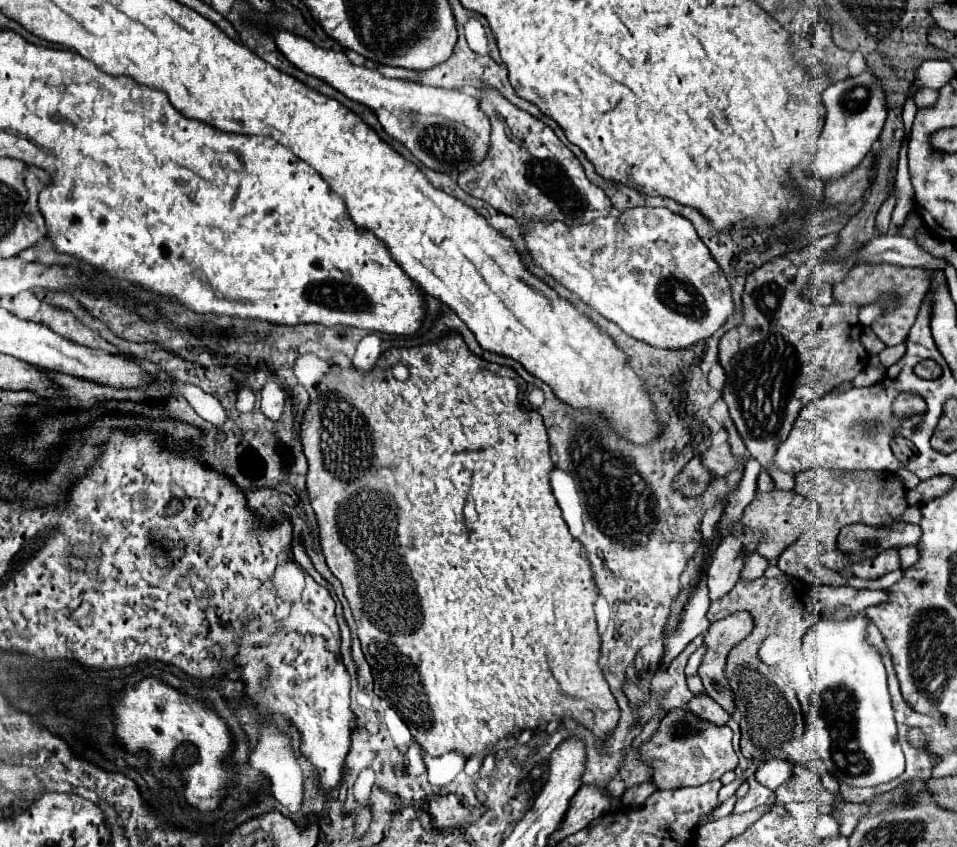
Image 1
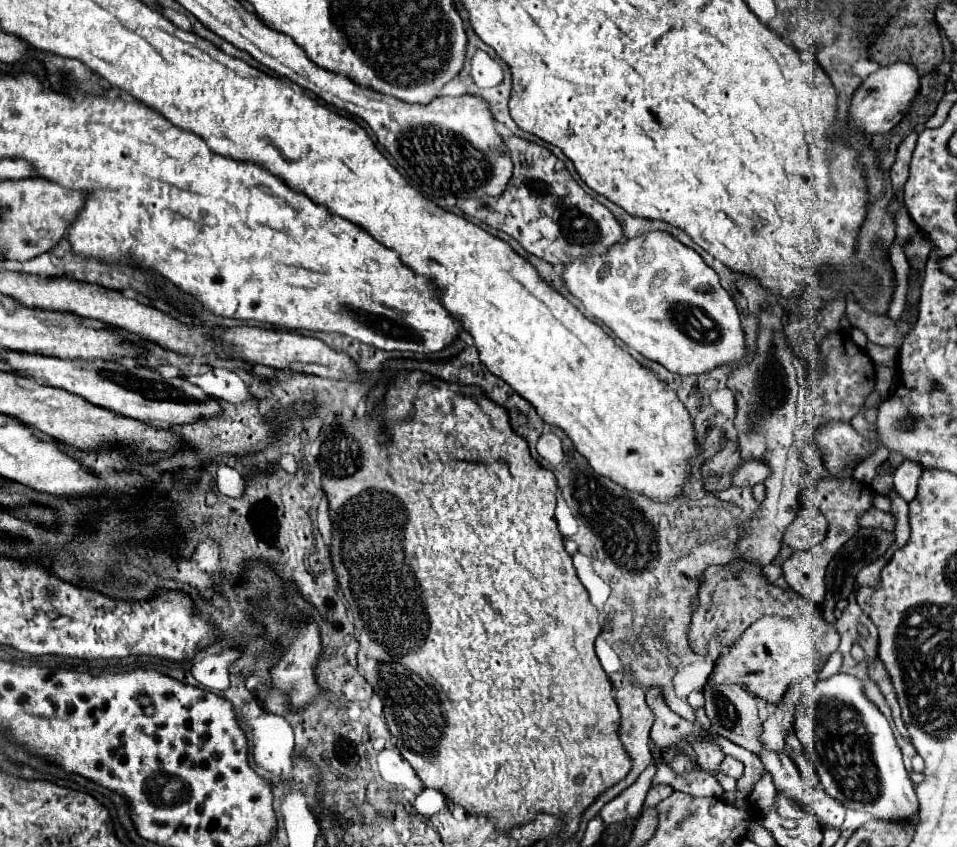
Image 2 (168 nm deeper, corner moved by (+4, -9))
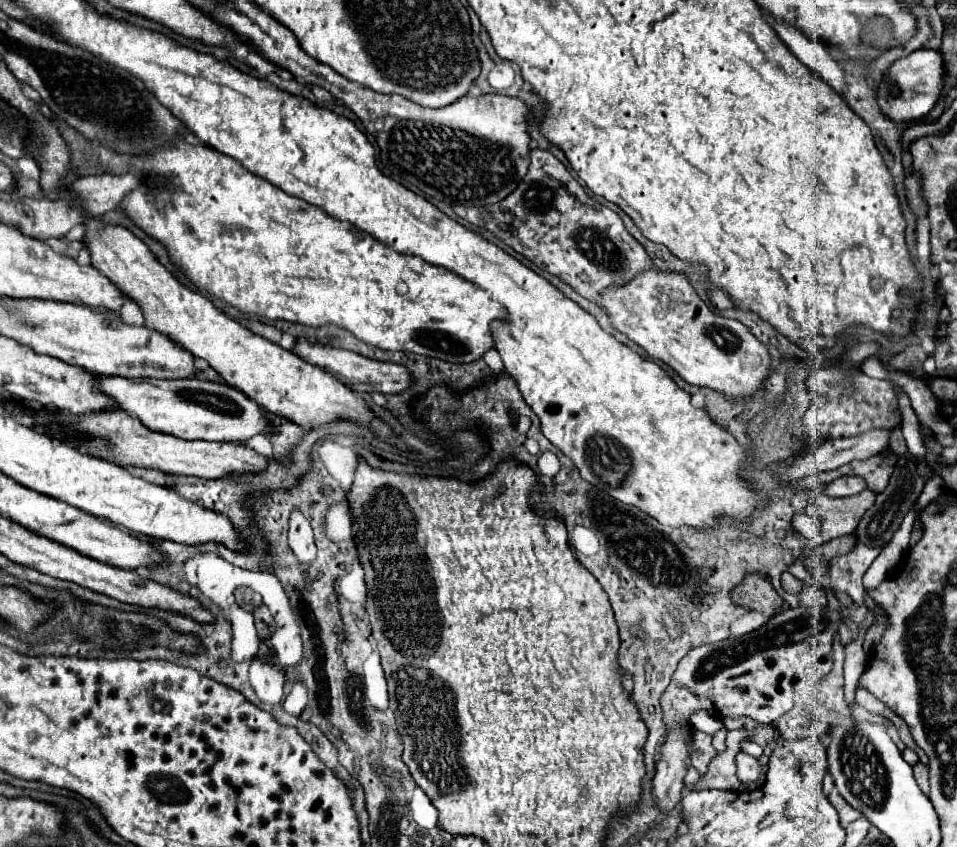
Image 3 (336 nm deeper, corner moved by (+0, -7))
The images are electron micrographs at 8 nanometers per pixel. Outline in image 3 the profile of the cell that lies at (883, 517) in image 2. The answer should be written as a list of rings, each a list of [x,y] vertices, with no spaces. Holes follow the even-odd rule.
[[[864,489],[862,493],[844,499],[822,495],[822,505],[810,501],[804,513],[820,521],[820,535],[824,541],[830,541],[834,537],[854,533],[862,515],[870,509],[870,505],[874,505],[874,499],[876,493],[872,493],[870,489]]]

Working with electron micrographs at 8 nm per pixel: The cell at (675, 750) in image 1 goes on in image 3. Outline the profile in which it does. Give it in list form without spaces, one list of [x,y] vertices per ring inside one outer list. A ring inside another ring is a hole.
[[[746,753],[736,755],[736,767],[738,767],[738,779],[740,781],[756,781],[760,777],[760,771],[762,771],[758,759],[754,759]]]

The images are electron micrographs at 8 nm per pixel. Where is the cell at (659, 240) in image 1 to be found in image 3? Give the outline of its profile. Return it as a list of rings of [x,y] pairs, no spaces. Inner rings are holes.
[[[646,269],[626,285],[608,285],[602,289],[600,303],[612,327],[638,343],[652,359],[664,361],[690,385],[710,387],[724,393],[730,401],[740,401],[756,393],[760,381],[772,369],[766,345],[740,321],[712,311],[682,271]]]

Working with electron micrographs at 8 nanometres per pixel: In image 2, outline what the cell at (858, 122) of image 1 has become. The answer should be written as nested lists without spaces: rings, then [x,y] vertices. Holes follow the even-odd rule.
[[[894,63],[888,67],[880,67],[878,71],[870,73],[862,85],[856,89],[850,105],[850,121],[852,125],[862,127],[868,135],[886,133],[896,127],[906,113],[910,111],[916,95],[920,89],[920,75],[910,63]]]

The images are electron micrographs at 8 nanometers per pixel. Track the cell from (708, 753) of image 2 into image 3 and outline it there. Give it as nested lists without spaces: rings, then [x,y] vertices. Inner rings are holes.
[[[745,729],[727,732],[728,736],[739,736],[739,740],[732,738],[731,743],[722,753],[716,753],[716,757],[710,761],[708,771],[704,777],[694,785],[700,789],[724,789],[724,791],[736,791],[740,787],[740,781],[736,777],[736,763],[734,757],[740,752],[740,743],[750,738],[750,733]]]

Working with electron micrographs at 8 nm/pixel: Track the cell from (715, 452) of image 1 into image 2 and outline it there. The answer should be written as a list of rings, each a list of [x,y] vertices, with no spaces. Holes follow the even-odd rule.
[[[750,461],[742,465],[738,471],[734,471],[734,483],[732,485],[748,485],[754,487],[758,483],[764,483],[770,477],[770,467],[762,461]]]

